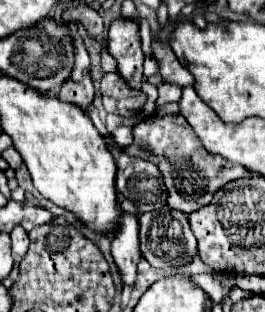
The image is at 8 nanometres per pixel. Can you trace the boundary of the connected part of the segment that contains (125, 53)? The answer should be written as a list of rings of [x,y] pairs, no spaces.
[[[116,19],[108,31],[108,51],[116,59],[118,75],[132,87],[140,89],[144,53],[140,47],[138,23],[130,19]]]

